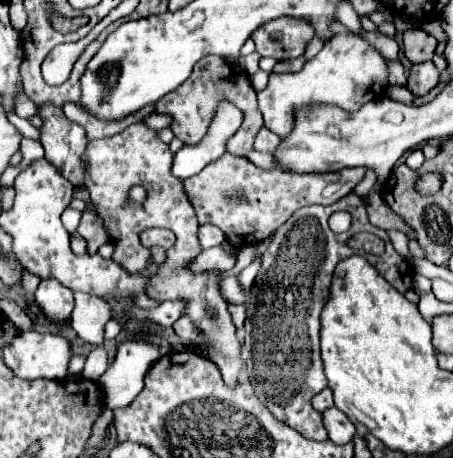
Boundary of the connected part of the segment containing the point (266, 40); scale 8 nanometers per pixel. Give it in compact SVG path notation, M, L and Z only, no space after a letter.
M275 19L261 25L251 39L261 57L289 61L303 55L307 43L313 39L313 27L303 19Z

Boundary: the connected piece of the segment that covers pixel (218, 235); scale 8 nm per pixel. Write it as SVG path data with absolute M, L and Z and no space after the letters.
M201 225L199 227L199 243L203 249L221 245L223 241L225 241L225 235L219 227L213 227L213 225Z

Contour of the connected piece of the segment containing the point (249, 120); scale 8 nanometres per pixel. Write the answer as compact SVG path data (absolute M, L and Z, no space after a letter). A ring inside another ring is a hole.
M215 55L205 57L197 63L197 67L193 67L193 75L189 75L189 79L185 83L181 83L181 87L177 87L177 91L171 91L169 95L165 95L165 99L159 99L157 103L153 103L155 113L171 117L169 127L177 139L181 139L185 145L197 145L207 135L207 127L211 123L211 111L215 111L217 103L223 97L227 97L231 103L239 105L241 111L245 113L241 127L227 141L227 151L233 155L243 155L247 149L253 147L253 137L263 127L263 119L261 119L261 111L257 107L257 93L255 93L251 81L241 81L241 79L245 79L245 73L241 69L235 69L221 57L215 57Z

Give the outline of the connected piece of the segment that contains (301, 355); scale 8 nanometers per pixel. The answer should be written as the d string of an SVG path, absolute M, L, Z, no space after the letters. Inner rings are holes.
M349 193L343 199L339 199L337 203L323 207L323 205L309 205L309 207L301 207L299 211L295 211L285 225L281 225L271 243L267 245L267 251L261 257L261 271L249 291L249 305L247 305L247 321L245 321L245 343L243 343L243 357L247 363L247 375L249 381L255 389L255 395L259 397L259 401L273 413L275 419L279 419L281 423L293 427L297 433L301 433L305 439L319 439L319 441L327 441L327 431L323 425L323 415L319 411L313 409L311 399L313 395L317 395L319 391L323 391L328 386L326 376L323 375L323 363L321 363L321 355L319 355L319 315L321 309L327 301L329 295L329 285L331 285L331 275L335 265L341 259L347 259L351 255L355 255L357 251L351 249L347 245L347 239L355 233L355 231L369 231L373 235L379 235L385 241L385 253L383 255L367 255L367 261L371 265L375 265L381 275L385 275L385 279L397 287L401 293L405 293L407 289L413 287L413 277L411 277L411 265L393 249L393 245L389 243L389 237L383 229L375 227L369 217L367 217L367 205L365 201L357 195L357 193ZM335 211L349 211L353 215L353 225L347 233L333 233L327 225L327 219L331 213Z

